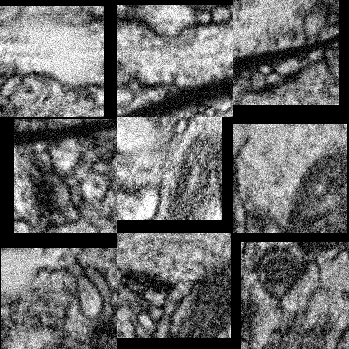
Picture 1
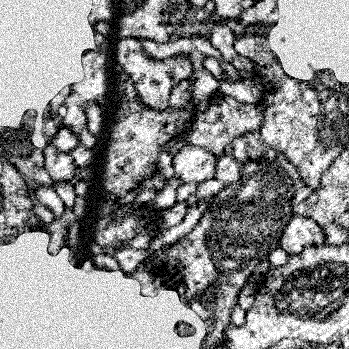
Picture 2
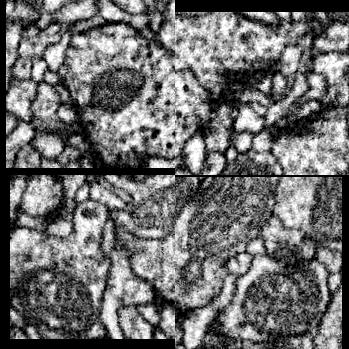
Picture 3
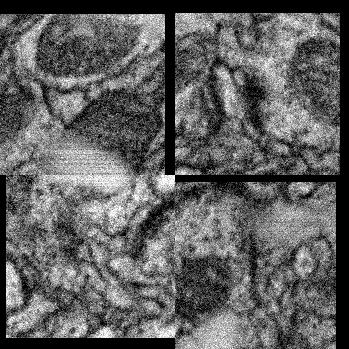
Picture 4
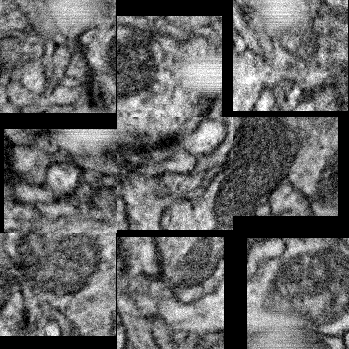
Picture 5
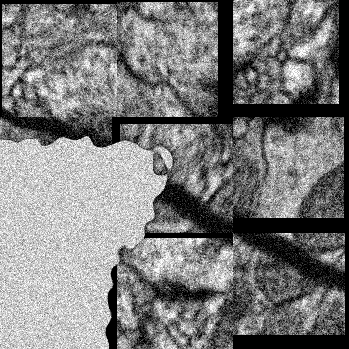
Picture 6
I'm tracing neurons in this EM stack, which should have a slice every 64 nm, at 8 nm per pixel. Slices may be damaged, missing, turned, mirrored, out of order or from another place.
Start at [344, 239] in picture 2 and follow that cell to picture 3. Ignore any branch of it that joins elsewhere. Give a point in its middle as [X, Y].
[332, 260]

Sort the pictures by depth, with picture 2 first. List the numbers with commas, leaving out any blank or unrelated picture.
2, 4, 5, 3, 6, 1

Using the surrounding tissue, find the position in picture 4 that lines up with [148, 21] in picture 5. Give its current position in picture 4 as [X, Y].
[177, 322]

